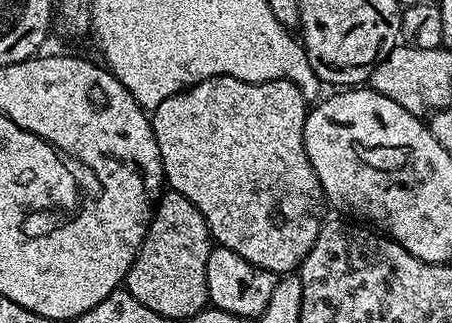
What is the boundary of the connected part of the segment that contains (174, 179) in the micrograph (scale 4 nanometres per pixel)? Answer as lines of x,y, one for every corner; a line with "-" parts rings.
228,76
209,78
198,82
194,86
188,86
178,94
168,96
164,104
160,104
152,111
150,127
154,129
156,144
160,148
162,157
162,177
165,185
184,196
204,216
204,220
210,229
210,237
217,245
236,252
236,256
244,256
248,264
256,264
258,268
264,268
276,276
297,271
302,261
308,256
312,244
316,244
316,236
320,232
324,215
328,210
326,193
322,191
320,180
308,160
308,152
304,148
304,124
308,113
306,97
288,80
272,80
271,82
245,82

